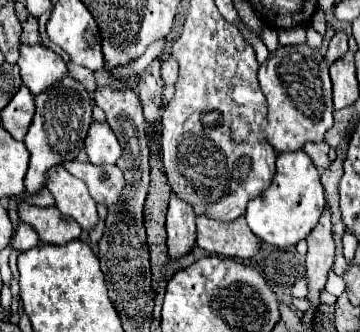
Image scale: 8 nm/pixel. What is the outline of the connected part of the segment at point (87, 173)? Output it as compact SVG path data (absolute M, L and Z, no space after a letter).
M64 162L64 168L68 168L70 174L84 180L92 198L96 204L104 204L106 208L118 206L122 202L122 194L126 192L128 184L120 172L118 166L94 166L90 162Z

